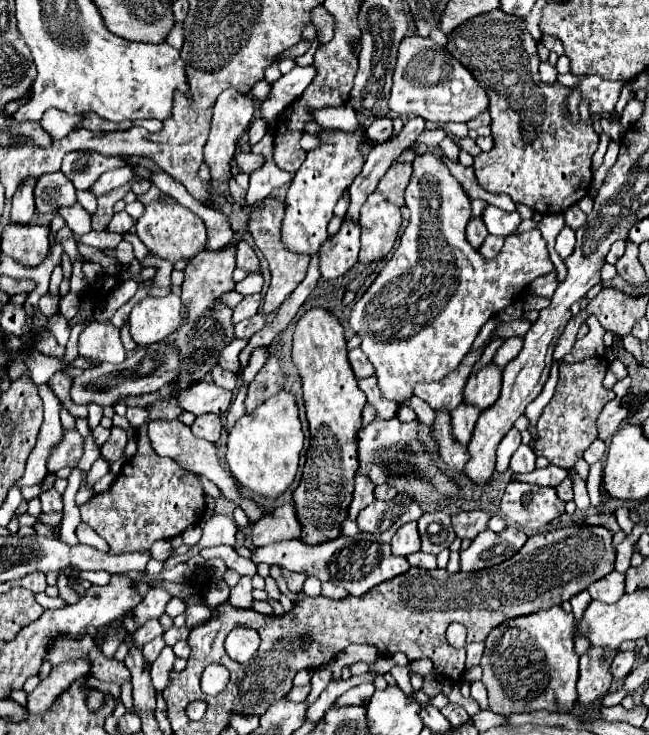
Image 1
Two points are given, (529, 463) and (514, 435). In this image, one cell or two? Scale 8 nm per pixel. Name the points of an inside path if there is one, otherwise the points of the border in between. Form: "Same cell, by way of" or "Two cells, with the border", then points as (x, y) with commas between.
Two cells, with the border (510, 469), (509, 465), (511, 457), (513, 456), (513, 453), (515, 453), (515, 451), (517, 451), (517, 449), (522, 445)

